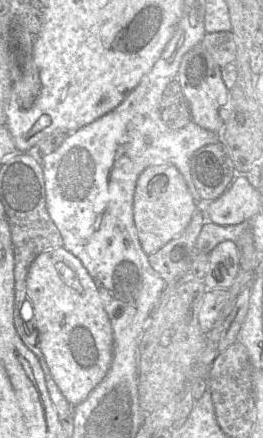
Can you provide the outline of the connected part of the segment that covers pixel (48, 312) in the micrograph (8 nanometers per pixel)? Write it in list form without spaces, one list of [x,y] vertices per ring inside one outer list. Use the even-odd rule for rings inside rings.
[[[58,247],[49,249],[40,253],[29,266],[26,276],[26,300],[32,306],[33,316],[36,320],[36,327],[39,331],[39,348],[42,351],[52,378],[70,405],[76,406],[82,403],[89,396],[92,390],[103,380],[109,370],[113,357],[113,330],[94,280],[89,275],[81,261],[65,248]]]

